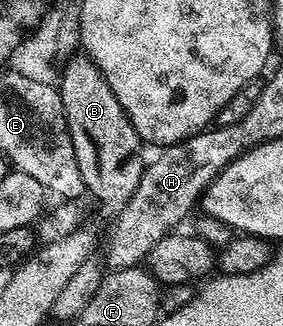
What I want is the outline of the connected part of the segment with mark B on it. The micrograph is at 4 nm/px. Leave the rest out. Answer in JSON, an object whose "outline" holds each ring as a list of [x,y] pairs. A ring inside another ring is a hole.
{"outline":[[[77,52],[62,65],[57,87],[86,191],[102,205],[105,213],[115,216],[141,186],[145,162],[133,157],[141,148],[138,133],[106,78],[87,54]]]}

